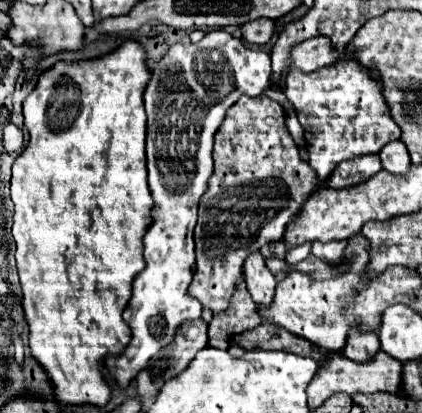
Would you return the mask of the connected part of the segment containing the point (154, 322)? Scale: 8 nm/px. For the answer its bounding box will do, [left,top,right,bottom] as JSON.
[105,30,271,392]

